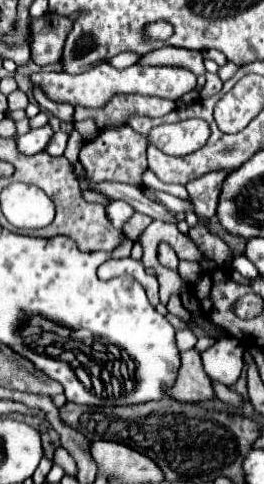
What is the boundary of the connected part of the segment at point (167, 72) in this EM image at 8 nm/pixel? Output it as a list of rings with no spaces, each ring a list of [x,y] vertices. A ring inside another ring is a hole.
[[[106,61],[88,69],[86,73],[80,75],[70,75],[70,73],[34,73],[30,77],[36,87],[44,91],[44,95],[56,103],[68,103],[72,107],[88,107],[88,109],[100,109],[104,107],[114,95],[118,93],[140,93],[140,95],[152,95],[152,97],[162,97],[170,101],[182,99],[186,93],[196,89],[196,75],[190,73],[188,69],[180,67],[142,67],[142,65],[132,65],[126,69],[114,69]]]

